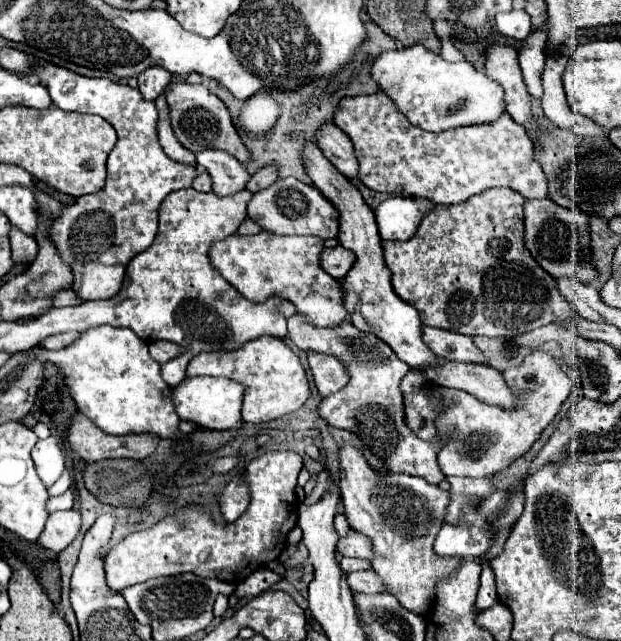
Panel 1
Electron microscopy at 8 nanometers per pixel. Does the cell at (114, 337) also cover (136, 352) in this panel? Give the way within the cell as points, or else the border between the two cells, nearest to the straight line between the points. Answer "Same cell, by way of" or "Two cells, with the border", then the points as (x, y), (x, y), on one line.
Same cell, by way of (135, 342)

